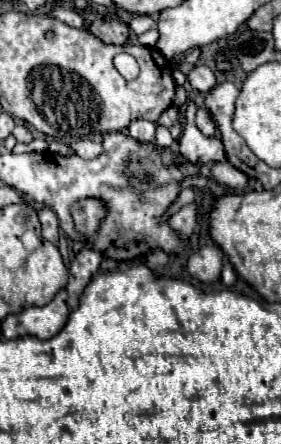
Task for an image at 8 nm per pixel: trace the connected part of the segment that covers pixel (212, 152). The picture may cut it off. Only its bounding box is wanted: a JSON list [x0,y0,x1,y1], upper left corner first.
[180,100,224,164]

